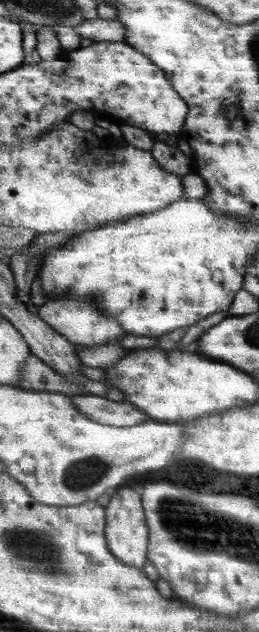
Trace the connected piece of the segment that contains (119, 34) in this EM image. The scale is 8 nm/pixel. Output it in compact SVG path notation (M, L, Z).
M117 17L87 20L76 25L75 31L83 38L91 38L95 43L124 42L129 35L125 24Z

